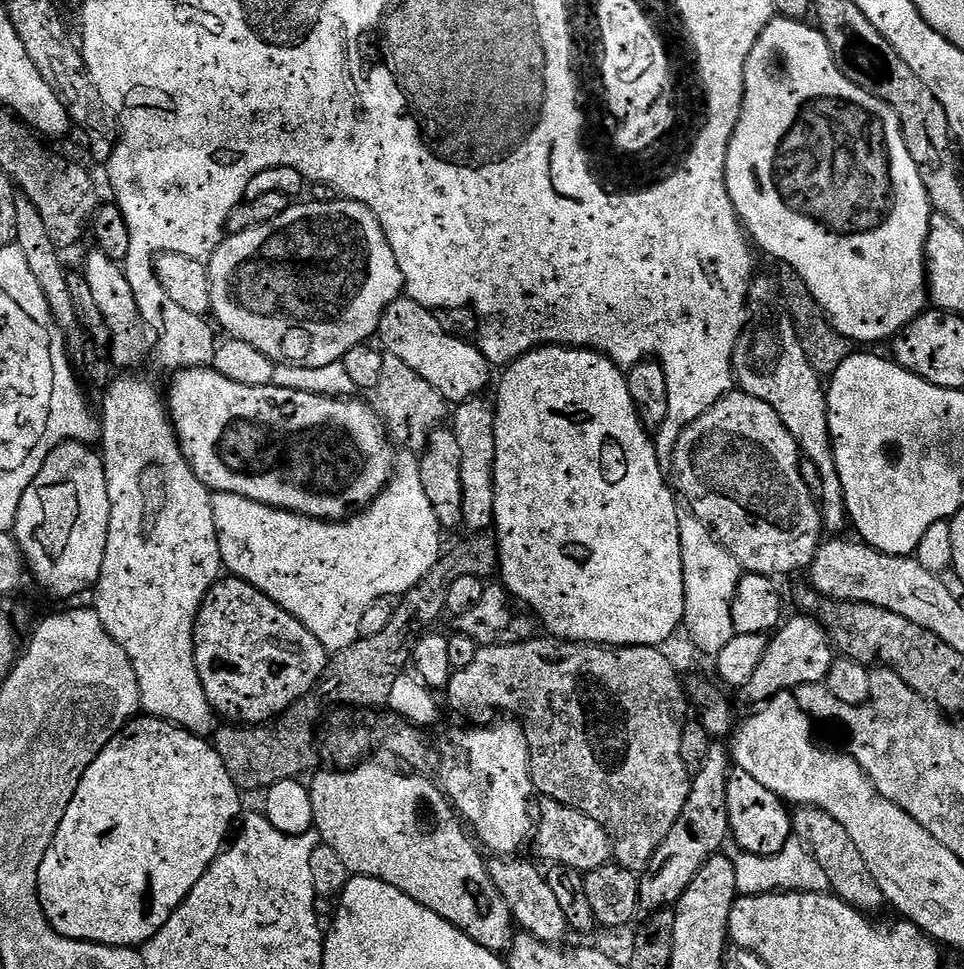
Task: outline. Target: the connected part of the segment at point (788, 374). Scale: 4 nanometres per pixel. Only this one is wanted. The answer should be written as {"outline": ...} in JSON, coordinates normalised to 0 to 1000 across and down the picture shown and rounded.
{"outline":[[[784,287],[776,297],[776,316],[772,319],[772,338],[768,343],[763,360],[759,366],[761,396],[767,404],[774,406],[775,409],[781,409],[798,417],[807,427],[807,431],[811,431],[815,444],[820,444],[824,456],[830,461],[833,474],[844,477],[844,481],[849,481],[849,489],[853,489],[853,506],[849,509],[853,541],[858,548],[860,545],[863,551],[871,551],[874,550],[871,548],[876,544],[878,546],[881,544],[882,538],[876,521],[873,497],[869,493],[869,485],[863,467],[863,453],[859,444],[857,400],[853,395],[853,389],[842,381],[836,369],[834,359],[830,356],[830,350],[826,344],[826,336],[822,333],[822,327],[815,321],[810,307],[806,304],[798,290],[797,293],[788,287]]]}

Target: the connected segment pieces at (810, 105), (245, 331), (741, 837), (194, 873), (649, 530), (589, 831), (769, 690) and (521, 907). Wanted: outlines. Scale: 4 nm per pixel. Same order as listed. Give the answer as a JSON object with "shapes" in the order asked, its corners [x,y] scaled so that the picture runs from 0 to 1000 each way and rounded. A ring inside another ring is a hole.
{"shapes":[[[[805,14],[802,15],[799,24],[794,25],[790,35],[786,35],[786,43],[782,43],[782,47],[774,60],[774,68],[772,69],[772,103],[769,105],[768,121],[763,127],[763,133],[759,139],[759,146],[755,152],[755,162],[753,163],[753,175],[751,176],[751,183],[753,184],[753,192],[755,193],[755,199],[759,205],[761,217],[768,225],[769,232],[771,232],[774,236],[779,251],[783,253],[787,259],[789,256],[795,263],[802,264],[802,269],[814,272],[815,275],[820,275],[824,278],[824,280],[828,283],[828,287],[832,287],[832,291],[836,291],[836,295],[840,299],[840,303],[844,308],[848,318],[854,320],[855,325],[859,328],[859,333],[862,334],[868,343],[873,344],[881,353],[888,354],[889,351],[889,353],[892,354],[889,356],[905,357],[900,355],[909,355],[912,351],[918,351],[918,353],[921,353],[933,347],[935,341],[937,341],[943,332],[949,330],[955,322],[960,321],[961,315],[964,313],[965,307],[961,298],[961,269],[959,266],[959,255],[963,249],[963,238],[967,232],[969,216],[965,208],[965,204],[963,203],[961,192],[956,188],[956,180],[952,175],[952,171],[944,159],[942,143],[938,141],[938,131],[934,128],[934,120],[932,118],[927,118],[927,114],[923,109],[919,109],[919,105],[915,105],[911,101],[907,101],[907,97],[902,97],[898,93],[894,93],[890,89],[886,89],[886,85],[882,85],[879,80],[877,80],[873,76],[873,72],[869,72],[869,68],[864,66],[863,57],[861,56],[861,47],[857,43],[857,39],[851,33],[850,28],[843,27],[841,24],[839,25],[840,26],[838,26],[838,23],[835,23],[833,20],[822,21],[818,18]]],[[[341,204],[320,211],[304,209],[296,219],[288,221],[284,229],[276,229],[276,233],[263,233],[263,237],[255,237],[246,244],[237,244],[228,249],[218,267],[215,269],[216,291],[218,295],[218,326],[233,338],[235,346],[242,351],[259,353],[263,361],[272,361],[287,377],[304,376],[329,380],[342,378],[356,373],[357,366],[370,359],[371,356],[385,352],[391,346],[394,336],[394,325],[411,310],[416,309],[419,301],[419,284],[413,279],[413,270],[409,266],[409,258],[405,258],[405,250],[392,229],[392,225],[378,211],[360,204]]],[[[756,797],[753,832],[755,858],[758,866],[763,866],[768,879],[777,879],[783,883],[802,883],[823,866],[822,844],[814,827],[804,821],[795,811],[790,811],[790,807],[785,807],[777,797]]],[[[152,737],[144,741],[138,741],[116,761],[107,774],[98,782],[98,786],[89,795],[87,802],[81,807],[81,815],[68,832],[68,840],[56,861],[56,865],[45,876],[39,898],[39,923],[41,934],[46,940],[46,946],[50,948],[50,955],[71,970],[92,970],[95,974],[112,974],[115,978],[141,978],[148,976],[160,969],[164,960],[172,956],[172,951],[187,938],[187,933],[205,914],[210,902],[223,888],[228,884],[238,866],[237,858],[241,849],[250,841],[249,817],[232,789],[232,784],[216,769],[217,765],[210,760],[202,760],[200,755],[194,755],[192,751],[184,751],[182,747],[175,747],[173,743],[164,743]]],[[[571,355],[563,359],[553,359],[547,363],[545,367],[539,367],[522,381],[523,389],[519,392],[519,401],[512,408],[512,420],[515,422],[515,443],[512,444],[512,452],[515,453],[515,472],[512,473],[512,553],[517,558],[518,598],[521,600],[524,607],[536,620],[548,623],[547,631],[562,645],[570,657],[594,665],[626,665],[633,669],[652,669],[654,667],[670,667],[678,669],[689,667],[689,664],[700,654],[701,651],[706,651],[710,643],[710,589],[707,588],[707,572],[705,571],[705,535],[707,531],[706,525],[701,525],[702,513],[699,511],[698,505],[689,501],[689,487],[687,477],[680,471],[679,457],[673,452],[667,438],[664,434],[664,429],[660,426],[660,421],[657,419],[654,411],[654,402],[651,401],[650,387],[637,375],[632,367],[626,367],[622,363],[616,363],[613,359],[587,359],[580,355]]],[[[561,825],[558,830],[558,849],[554,854],[556,879],[567,891],[582,896],[593,896],[603,902],[620,898],[620,894],[636,886],[635,866],[631,859],[616,844],[600,836],[580,830],[578,826]],[[561,829],[561,830],[560,830]]],[[[826,636],[823,640],[816,640],[800,653],[795,671],[790,675],[790,683],[786,683],[778,704],[772,706],[770,717],[780,729],[799,723],[810,714],[822,714],[831,706],[855,706],[858,703],[865,680],[865,669],[859,653],[848,639],[844,641],[836,636]]],[[[510,885],[505,889],[506,902],[512,914],[517,916],[517,923],[521,923],[521,927],[525,929],[525,935],[529,935],[531,940],[532,950],[536,955],[539,954],[547,965],[558,968],[562,972],[577,976],[582,972],[581,969],[585,965],[590,965],[591,959],[587,947],[583,943],[583,935],[579,935],[579,927],[575,927],[575,918],[571,918],[568,913],[568,905],[563,899],[559,900],[552,892],[547,892],[546,889],[539,888],[540,885]]]]}

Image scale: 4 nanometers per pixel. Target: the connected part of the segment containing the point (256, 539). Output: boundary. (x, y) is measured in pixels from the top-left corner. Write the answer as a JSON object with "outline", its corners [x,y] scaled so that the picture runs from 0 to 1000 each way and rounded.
{"outline":[[[412,478],[402,502],[381,524],[360,539],[323,537],[321,533],[294,528],[291,524],[282,524],[238,508],[223,509],[220,525],[231,585],[235,589],[238,586],[244,598],[254,599],[293,625],[293,630],[309,638],[342,675],[359,671],[373,659],[376,634],[384,621],[418,615],[459,573],[459,546],[450,530],[450,522],[446,522],[442,515],[442,506],[438,506],[436,484],[430,478]]]}

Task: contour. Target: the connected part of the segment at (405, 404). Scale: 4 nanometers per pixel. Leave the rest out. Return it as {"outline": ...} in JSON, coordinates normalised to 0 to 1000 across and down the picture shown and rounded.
{"outline":[[[399,366],[392,398],[385,400],[384,409],[386,420],[404,439],[416,438],[423,442],[423,458],[432,462],[430,464],[439,463],[444,456],[444,449],[457,441],[460,433],[456,432],[460,429],[462,432],[467,425],[466,414],[459,407],[454,407],[454,402],[450,402],[446,394],[429,386],[429,382],[425,382],[425,378],[421,378],[421,374],[417,374],[417,369],[412,367]]]}

